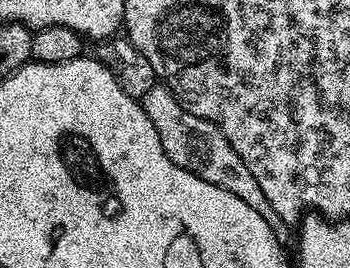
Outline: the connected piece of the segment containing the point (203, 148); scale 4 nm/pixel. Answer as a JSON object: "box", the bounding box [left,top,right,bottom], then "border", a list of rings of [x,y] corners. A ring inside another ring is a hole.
{"box":[139,82,290,241],"border":[[[160,82],[151,90],[147,90],[147,94],[143,94],[139,103],[147,118],[151,118],[151,126],[155,126],[155,134],[159,134],[159,142],[163,142],[167,158],[171,158],[175,166],[203,178],[203,182],[211,182],[215,186],[223,186],[223,190],[231,190],[235,198],[243,198],[243,202],[247,202],[251,210],[257,211],[267,221],[267,226],[271,226],[275,238],[284,241],[288,237],[288,232],[290,235],[290,225],[284,224],[279,214],[275,214],[271,202],[263,198],[259,182],[255,182],[251,170],[247,170],[247,166],[243,163],[243,158],[235,154],[231,142],[227,142],[225,135],[216,126],[188,112],[177,101],[173,91]]]}

